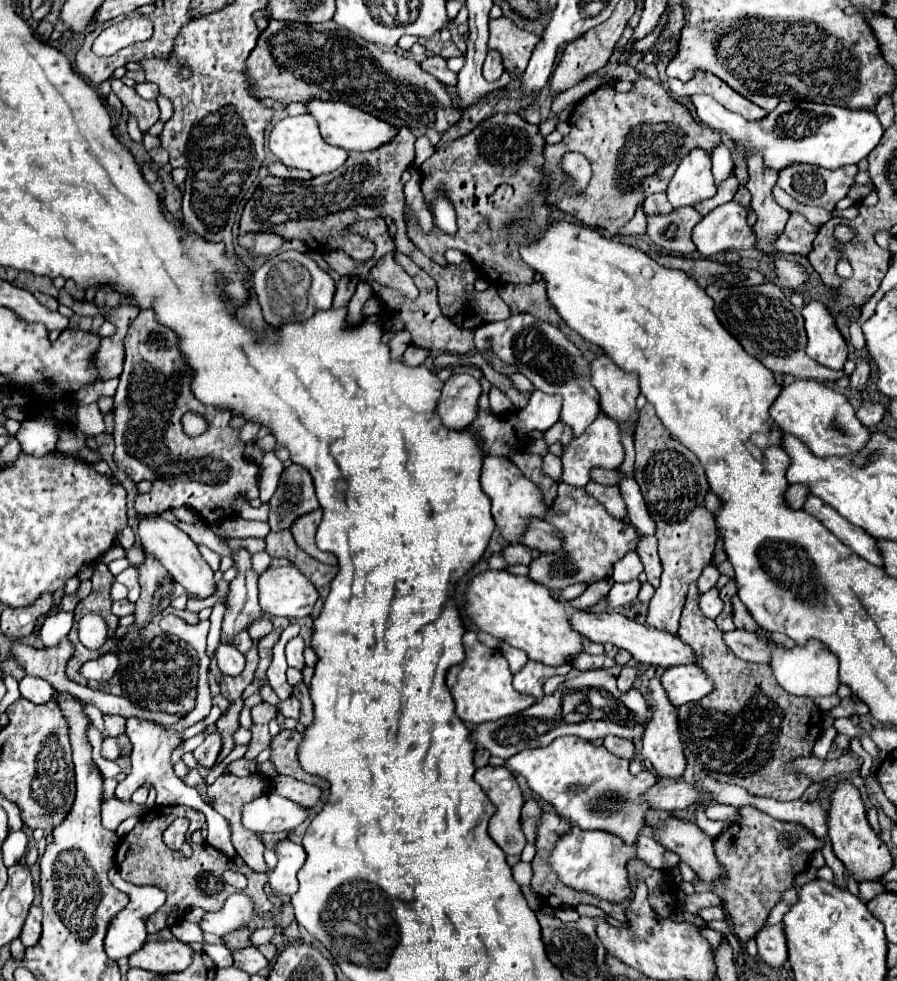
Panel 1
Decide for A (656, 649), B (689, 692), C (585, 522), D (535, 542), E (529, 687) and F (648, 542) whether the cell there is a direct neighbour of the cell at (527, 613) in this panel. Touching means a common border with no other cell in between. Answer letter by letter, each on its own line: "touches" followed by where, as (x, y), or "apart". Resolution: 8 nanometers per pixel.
A: touches (570, 626)
B: apart
C: touches (537, 582)
D: apart
E: touches (538, 661)
F: apart

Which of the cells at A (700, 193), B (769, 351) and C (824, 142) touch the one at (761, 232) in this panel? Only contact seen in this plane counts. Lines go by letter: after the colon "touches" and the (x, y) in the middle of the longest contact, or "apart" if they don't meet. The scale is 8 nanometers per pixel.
A: apart
B: apart
C: touches (763, 162)

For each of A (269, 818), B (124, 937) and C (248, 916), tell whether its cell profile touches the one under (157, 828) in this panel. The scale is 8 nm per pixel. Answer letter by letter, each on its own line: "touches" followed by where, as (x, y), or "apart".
A: apart
B: touches (144, 885)
C: touches (222, 904)

